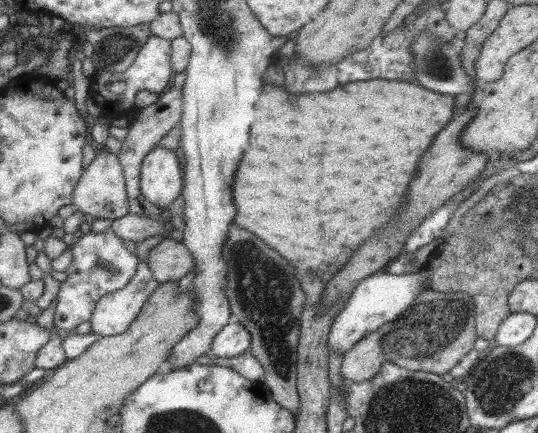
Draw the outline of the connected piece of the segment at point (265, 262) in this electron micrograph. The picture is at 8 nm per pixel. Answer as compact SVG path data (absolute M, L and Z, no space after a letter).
M234 223L229 224L227 235L220 248L219 254L226 265L223 291L229 304L228 323L240 323L249 332L250 344L247 350L264 369L264 379L260 383L269 390L273 401L279 407L295 417L300 404L296 390L296 347L300 334L300 315L306 295L295 277L293 267L283 257L279 257L271 247L261 243L261 239L249 235L249 231L239 229Z

